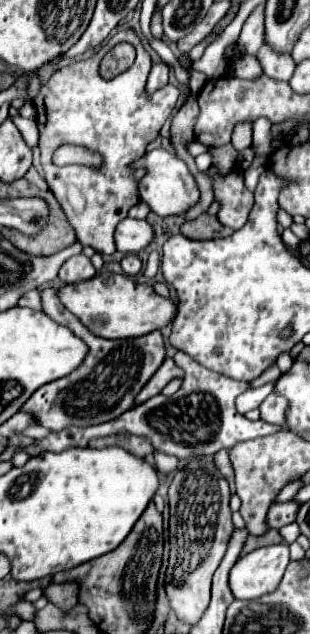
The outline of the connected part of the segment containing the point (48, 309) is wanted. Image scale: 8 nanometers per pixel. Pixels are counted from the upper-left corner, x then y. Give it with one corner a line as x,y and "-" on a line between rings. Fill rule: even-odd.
45,288
41,292
41,300
43,300
43,312
49,318
53,318
57,324
71,328
73,334
87,344
89,352
87,352
87,358
79,364
79,368
75,368
71,374
35,390
35,394
25,402
23,410
35,414
37,424
53,432
69,428
73,424
75,426
103,424
127,412
133,406
133,400
139,394
139,390
147,384
147,380
155,374
155,370
165,360
165,344
163,344
161,332
155,330
139,338
109,342
105,338
93,336
79,322
79,318
71,316
71,312
61,310
61,302
55,298
53,288

